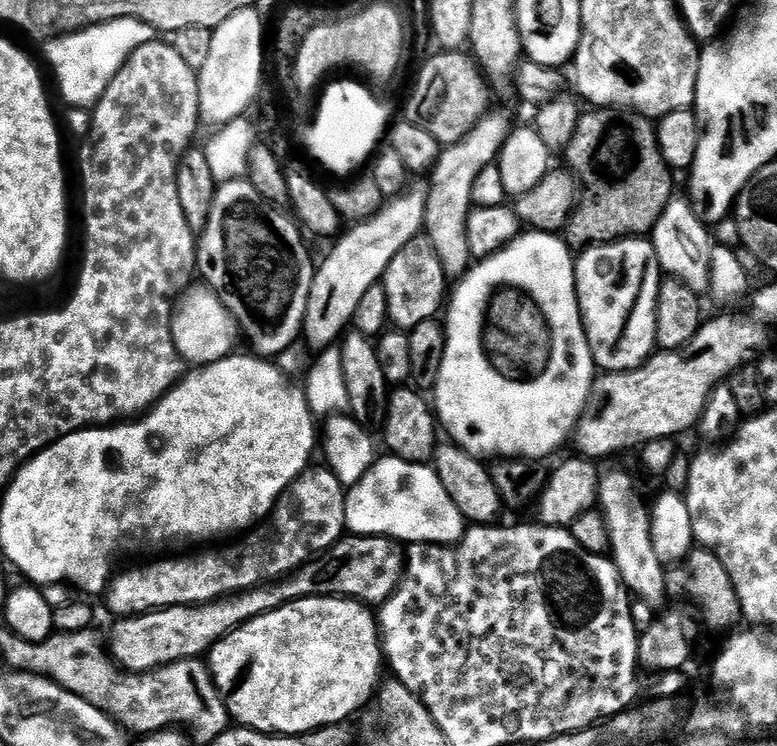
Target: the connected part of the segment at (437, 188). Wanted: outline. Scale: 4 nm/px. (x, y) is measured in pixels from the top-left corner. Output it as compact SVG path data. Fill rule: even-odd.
M491 115L466 139L449 144L441 151L440 161L430 174L432 185L424 198L424 232L438 254L445 273L463 273L473 263L470 242L467 240L468 217L474 211L472 195L479 175L495 165L510 135L508 120Z

